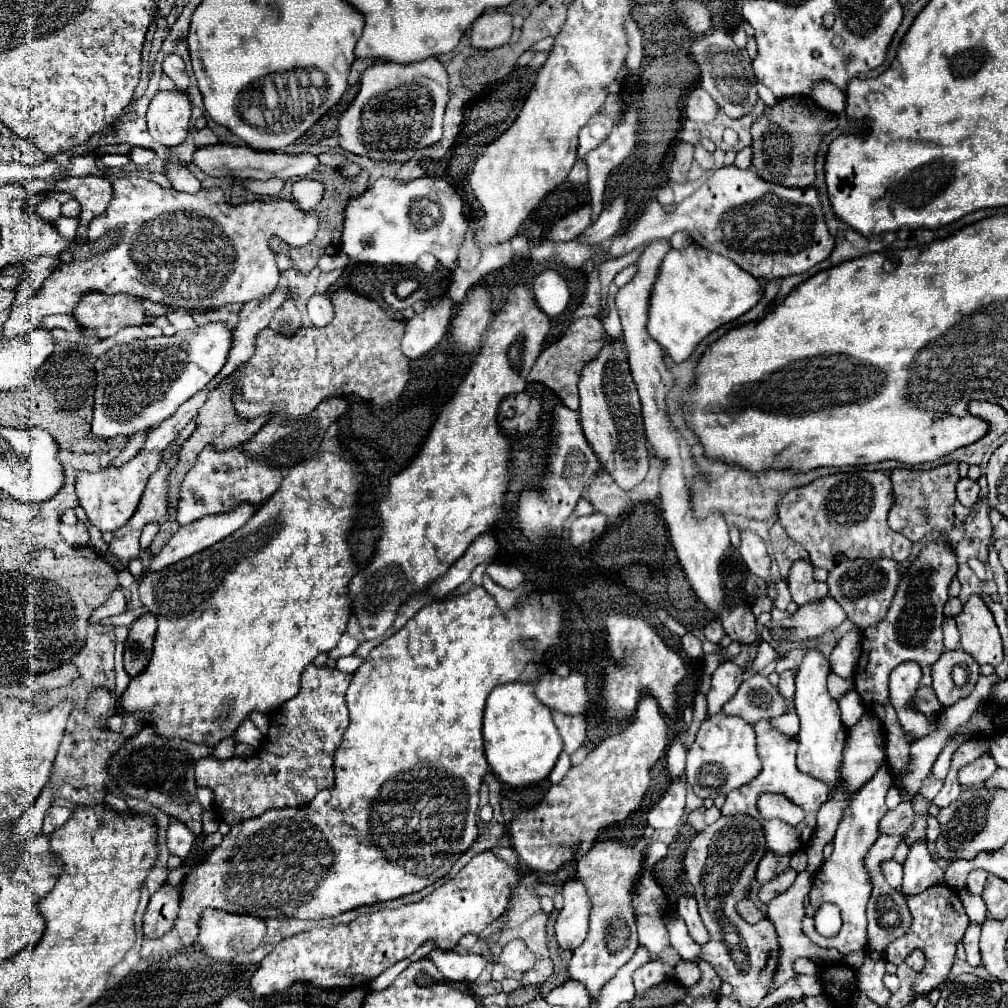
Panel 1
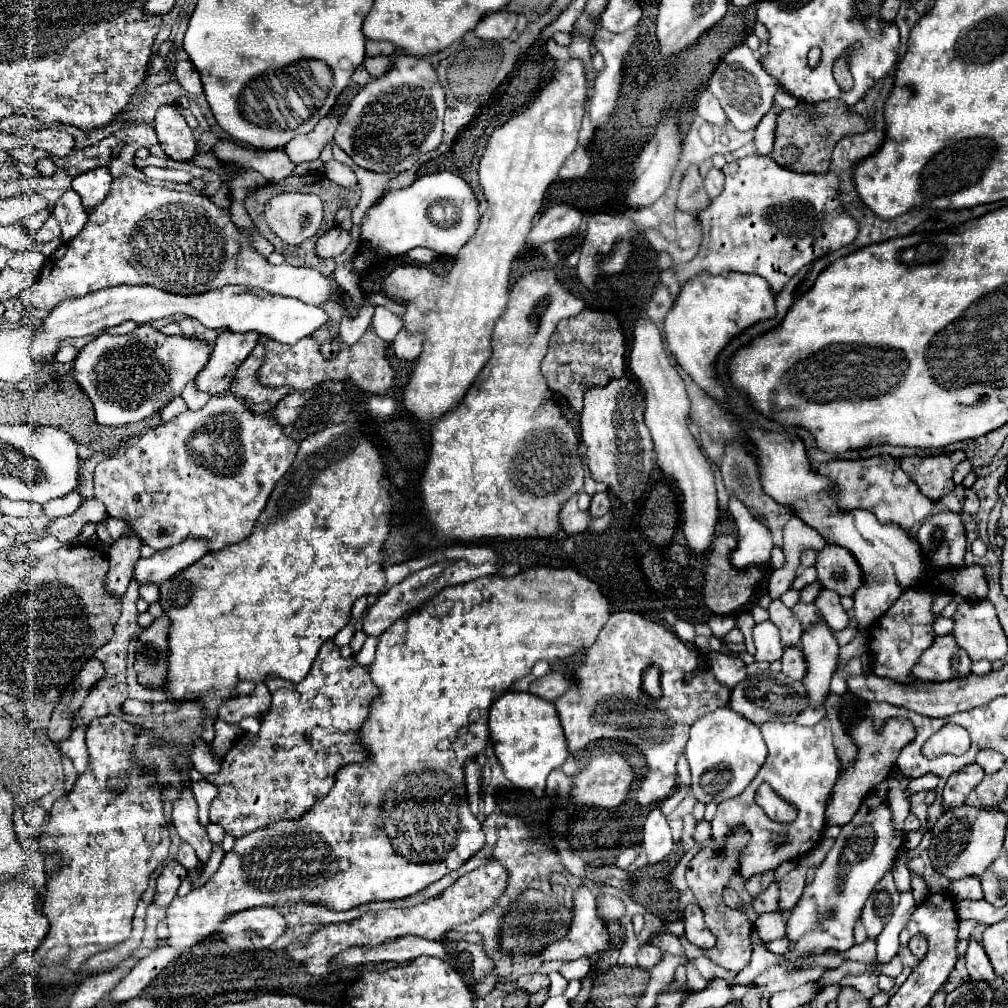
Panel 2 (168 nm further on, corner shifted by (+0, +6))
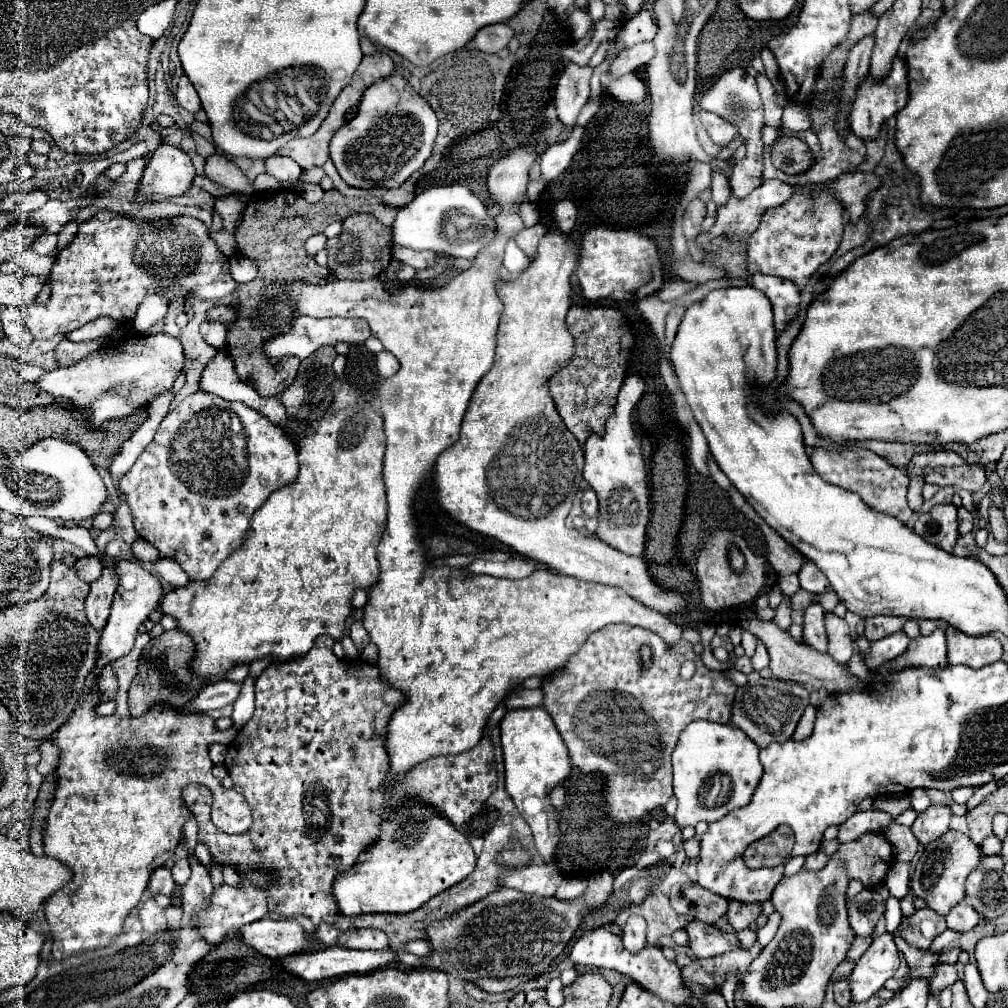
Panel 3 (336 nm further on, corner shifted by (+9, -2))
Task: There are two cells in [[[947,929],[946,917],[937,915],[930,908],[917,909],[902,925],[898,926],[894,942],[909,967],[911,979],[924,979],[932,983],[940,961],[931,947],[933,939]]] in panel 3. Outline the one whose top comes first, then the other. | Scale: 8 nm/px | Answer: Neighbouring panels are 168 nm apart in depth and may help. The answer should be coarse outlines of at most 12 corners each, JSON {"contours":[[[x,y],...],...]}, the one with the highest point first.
{"contours":[[[917,909],[902,923],[901,937],[930,949],[947,929],[946,917]],[[899,925],[894,942],[909,967],[911,979],[932,983],[939,955],[917,949],[901,937]]]}

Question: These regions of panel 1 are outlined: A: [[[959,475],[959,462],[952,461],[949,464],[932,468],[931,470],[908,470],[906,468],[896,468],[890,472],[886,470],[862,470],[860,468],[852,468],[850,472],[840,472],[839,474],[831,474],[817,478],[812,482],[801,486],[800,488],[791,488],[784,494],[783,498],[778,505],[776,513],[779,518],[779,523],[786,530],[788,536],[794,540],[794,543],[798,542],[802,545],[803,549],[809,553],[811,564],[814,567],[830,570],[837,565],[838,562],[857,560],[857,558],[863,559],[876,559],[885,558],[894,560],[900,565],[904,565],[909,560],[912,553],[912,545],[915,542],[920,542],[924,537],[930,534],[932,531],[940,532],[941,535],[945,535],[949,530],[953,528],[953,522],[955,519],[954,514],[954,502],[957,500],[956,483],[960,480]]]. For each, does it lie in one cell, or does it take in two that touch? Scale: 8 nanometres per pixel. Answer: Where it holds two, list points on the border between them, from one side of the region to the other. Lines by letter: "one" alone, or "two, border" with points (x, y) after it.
A: two, border (889, 472), (894, 499), (886, 519), (895, 530), (905, 535), (912, 543)

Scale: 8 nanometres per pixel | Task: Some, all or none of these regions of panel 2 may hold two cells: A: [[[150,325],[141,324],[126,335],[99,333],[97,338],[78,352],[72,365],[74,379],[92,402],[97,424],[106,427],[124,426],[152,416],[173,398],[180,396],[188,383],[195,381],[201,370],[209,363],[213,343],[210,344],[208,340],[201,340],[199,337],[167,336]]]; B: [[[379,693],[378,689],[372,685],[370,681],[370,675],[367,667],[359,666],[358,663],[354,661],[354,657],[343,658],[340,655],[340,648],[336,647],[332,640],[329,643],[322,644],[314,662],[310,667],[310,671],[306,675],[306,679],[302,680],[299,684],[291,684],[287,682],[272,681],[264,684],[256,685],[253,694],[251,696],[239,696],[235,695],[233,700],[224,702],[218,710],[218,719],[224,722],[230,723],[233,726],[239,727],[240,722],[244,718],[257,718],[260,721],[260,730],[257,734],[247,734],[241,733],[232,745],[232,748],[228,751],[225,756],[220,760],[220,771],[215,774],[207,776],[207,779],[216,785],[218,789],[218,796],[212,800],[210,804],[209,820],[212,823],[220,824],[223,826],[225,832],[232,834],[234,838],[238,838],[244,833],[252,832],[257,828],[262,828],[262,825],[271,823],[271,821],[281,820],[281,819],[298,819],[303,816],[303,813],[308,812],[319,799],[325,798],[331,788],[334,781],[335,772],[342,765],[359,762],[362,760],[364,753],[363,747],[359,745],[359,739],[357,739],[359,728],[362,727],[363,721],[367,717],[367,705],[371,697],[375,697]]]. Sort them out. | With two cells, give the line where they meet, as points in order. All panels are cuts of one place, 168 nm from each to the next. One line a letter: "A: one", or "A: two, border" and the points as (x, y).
A: one
B: two, border (267, 685), (271, 696), (270, 704), (259, 720)

